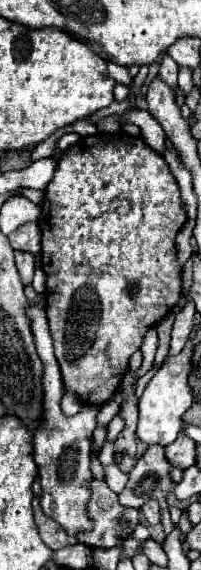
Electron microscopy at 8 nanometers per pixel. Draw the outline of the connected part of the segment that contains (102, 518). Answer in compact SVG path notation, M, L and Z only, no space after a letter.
M91 477L91 497L87 501L87 515L93 521L89 531L79 531L79 543L91 549L111 549L121 539L129 537L137 527L137 509L123 507L117 495L99 479Z

